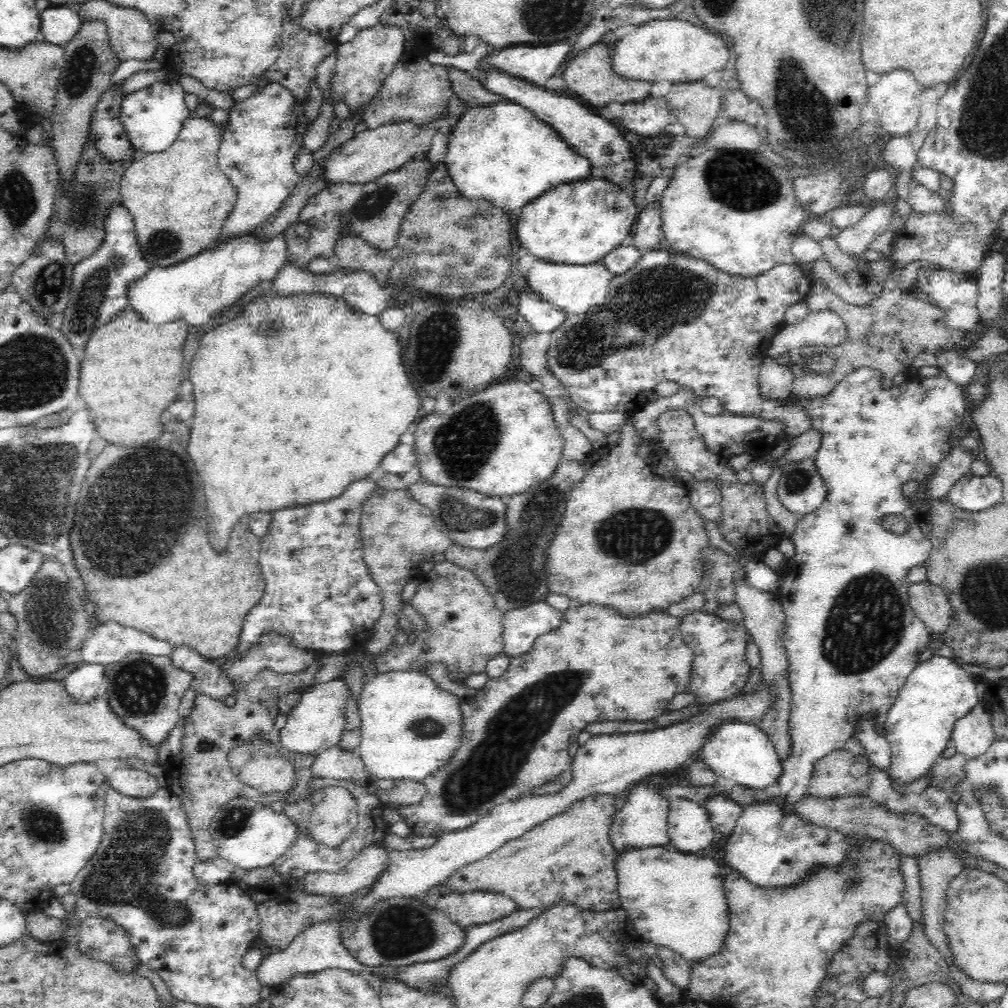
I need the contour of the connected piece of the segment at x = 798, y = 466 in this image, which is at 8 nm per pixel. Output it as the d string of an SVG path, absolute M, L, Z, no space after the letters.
M815 457L783 464L777 497L790 512L800 516L815 512L826 501L827 494Z

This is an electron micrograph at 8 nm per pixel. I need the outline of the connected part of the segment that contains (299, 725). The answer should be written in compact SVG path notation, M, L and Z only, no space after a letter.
M337 678L320 686L310 685L303 689L292 710L288 711L287 723L280 731L281 745L292 754L305 755L320 754L331 746L338 745L345 725L347 690L346 683Z

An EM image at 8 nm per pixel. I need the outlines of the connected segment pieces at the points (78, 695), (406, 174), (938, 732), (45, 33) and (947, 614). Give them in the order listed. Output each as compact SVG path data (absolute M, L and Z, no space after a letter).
M84 663L74 668L63 680L68 693L78 701L91 701L98 695L106 695L107 669L102 663Z
M419 158L407 162L398 170L380 175L374 182L338 182L338 184L330 182L322 192L317 192L308 199L299 214L298 222L290 224L284 230L288 243L287 258L296 259L300 267L304 268L307 268L311 260L317 258L335 260L333 250L337 236L342 232L340 224L350 225L373 247L385 251L396 247L405 214L424 192L433 166L428 158Z
M933 655L926 662L916 665L889 708L884 722L885 737L891 750L887 773L892 784L906 788L933 768L932 764L951 740L956 720L970 712L979 701L980 688L971 673L956 659Z
M48 6L40 12L40 26L40 39L57 46L71 42L83 28L80 15L71 6Z
M924 580L910 583L907 595L913 613L926 625L931 634L944 635L951 623L952 609L943 588Z

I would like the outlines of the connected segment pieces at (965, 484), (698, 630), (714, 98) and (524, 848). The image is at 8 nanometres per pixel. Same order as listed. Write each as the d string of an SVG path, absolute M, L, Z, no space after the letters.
M970 472L953 482L946 497L957 508L969 514L980 512L1003 502L1003 484L992 474L976 476Z
M702 609L684 616L678 627L683 641L693 653L687 682L687 693L694 696L690 706L714 704L730 698L748 684L752 668L746 660L746 641L749 639L746 628Z
M704 79L672 84L665 99L673 117L683 124L688 138L701 140L710 132L714 119L722 109L718 91Z
M594 795L575 800L565 811L544 819L519 837L508 839L488 856L458 868L455 874L441 883L442 889L448 895L477 891L504 894L517 905L514 912L522 908L542 913L563 903L570 903L581 912L618 910L621 908L619 878L615 866L618 857L608 838L609 826L618 806L618 796L612 795Z

